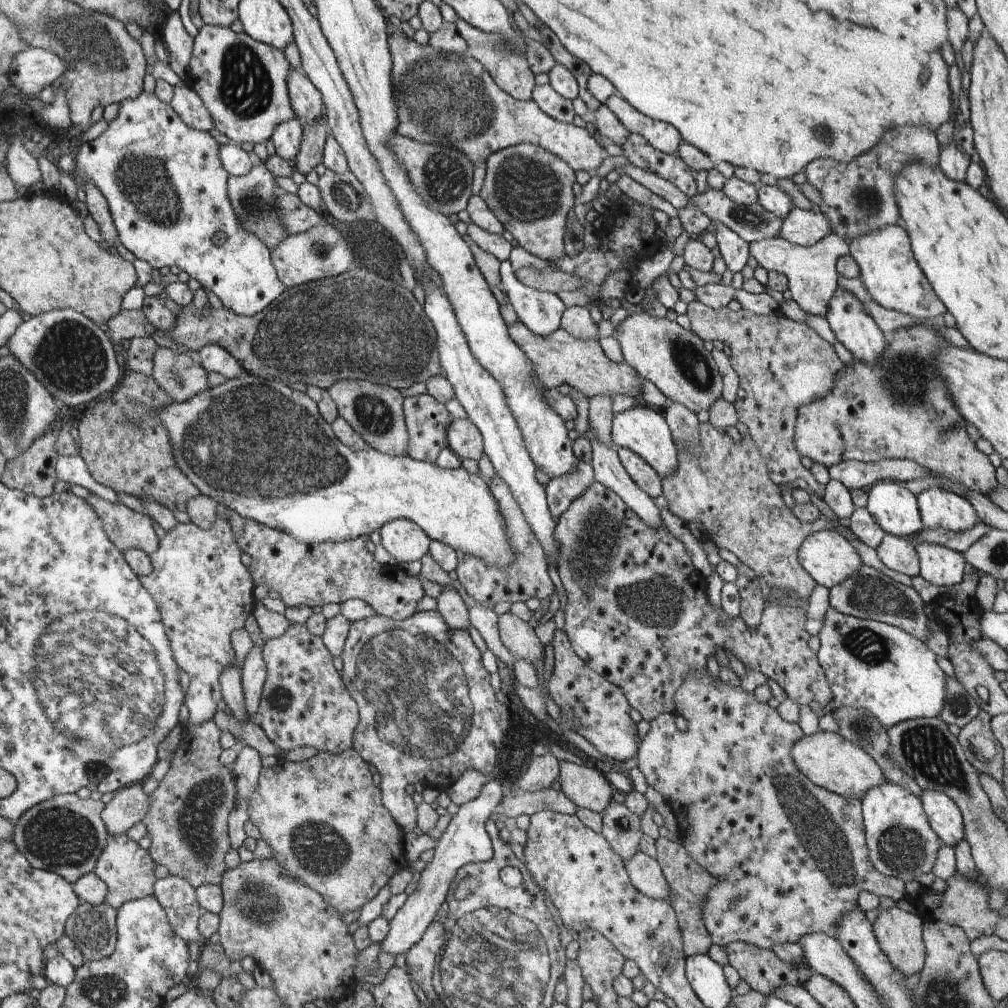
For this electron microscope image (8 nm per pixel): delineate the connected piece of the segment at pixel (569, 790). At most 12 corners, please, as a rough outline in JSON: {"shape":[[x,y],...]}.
{"shape":[[559,762],[561,791],[600,813],[612,784],[600,768]]}

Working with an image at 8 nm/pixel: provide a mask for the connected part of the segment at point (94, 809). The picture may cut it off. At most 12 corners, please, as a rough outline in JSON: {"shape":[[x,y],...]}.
{"shape":[[76,793],[26,810],[12,839],[34,868],[75,883],[109,832]]}

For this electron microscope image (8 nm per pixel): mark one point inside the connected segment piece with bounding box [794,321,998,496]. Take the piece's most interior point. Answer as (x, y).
(898, 408)

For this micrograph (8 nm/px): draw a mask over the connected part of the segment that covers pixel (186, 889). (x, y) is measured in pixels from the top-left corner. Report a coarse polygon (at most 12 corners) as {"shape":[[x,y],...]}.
{"shape":[[176,875],[157,879],[153,895],[178,934],[203,945],[196,889]]}

